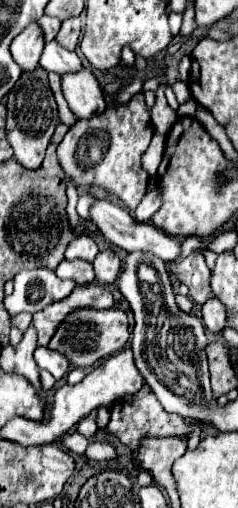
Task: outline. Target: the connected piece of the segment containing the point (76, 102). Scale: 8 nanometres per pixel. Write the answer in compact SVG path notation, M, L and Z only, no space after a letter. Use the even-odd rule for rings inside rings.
M80 69L74 73L62 75L64 97L78 117L94 117L106 109L102 89L90 69Z

